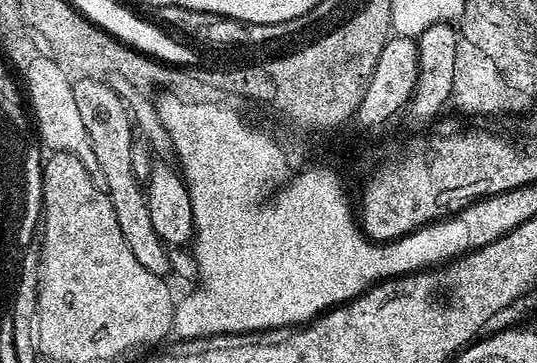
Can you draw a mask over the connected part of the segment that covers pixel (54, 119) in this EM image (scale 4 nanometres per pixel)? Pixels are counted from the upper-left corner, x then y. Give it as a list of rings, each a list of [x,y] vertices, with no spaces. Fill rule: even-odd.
[[[48,56],[42,62],[26,59],[18,71],[22,76],[23,86],[26,88],[27,102],[28,99],[32,102],[32,111],[36,114],[36,127],[40,130],[40,139],[48,146],[47,150],[70,153],[74,157],[78,157],[78,161],[82,161],[82,165],[86,165],[86,169],[91,175],[99,176],[100,169],[98,160],[94,157],[94,145],[91,144],[90,133],[86,131],[86,126],[82,125],[81,114],[78,113],[77,102],[74,101],[73,80],[70,76],[64,73],[54,61],[50,61]]]

